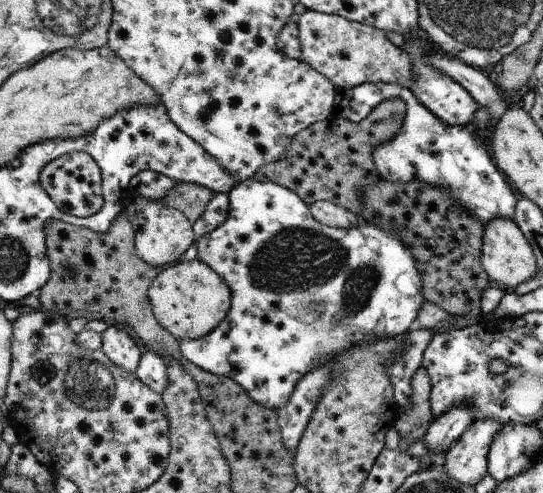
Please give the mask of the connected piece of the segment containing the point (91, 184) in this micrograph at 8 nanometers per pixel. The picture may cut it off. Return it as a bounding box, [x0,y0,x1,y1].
[41,152,103,218]

